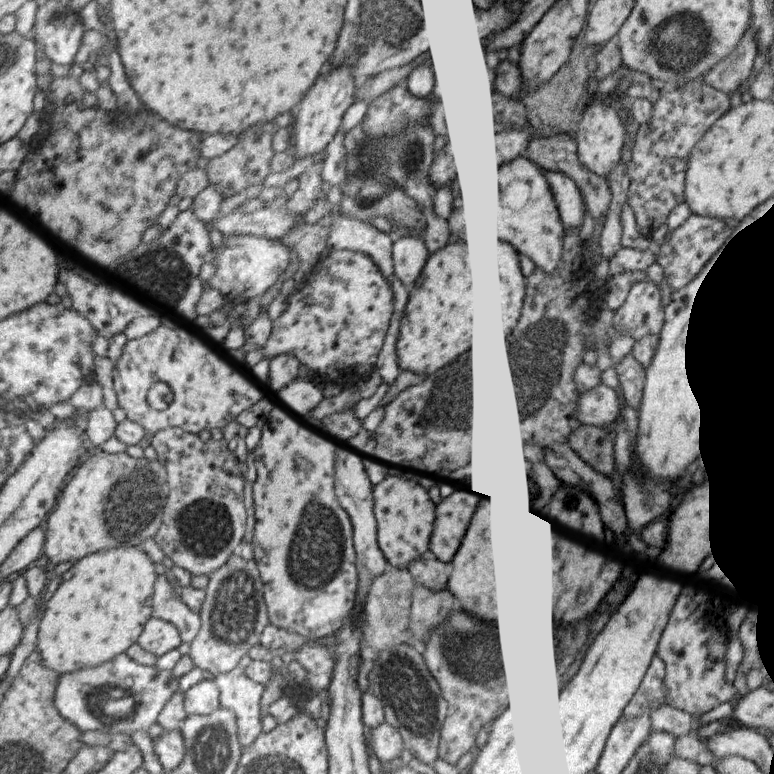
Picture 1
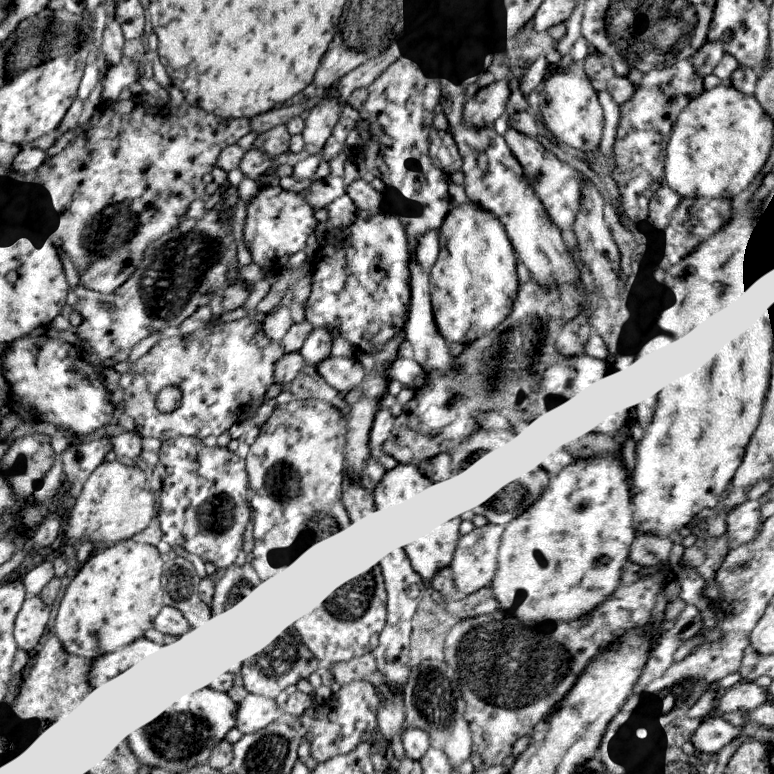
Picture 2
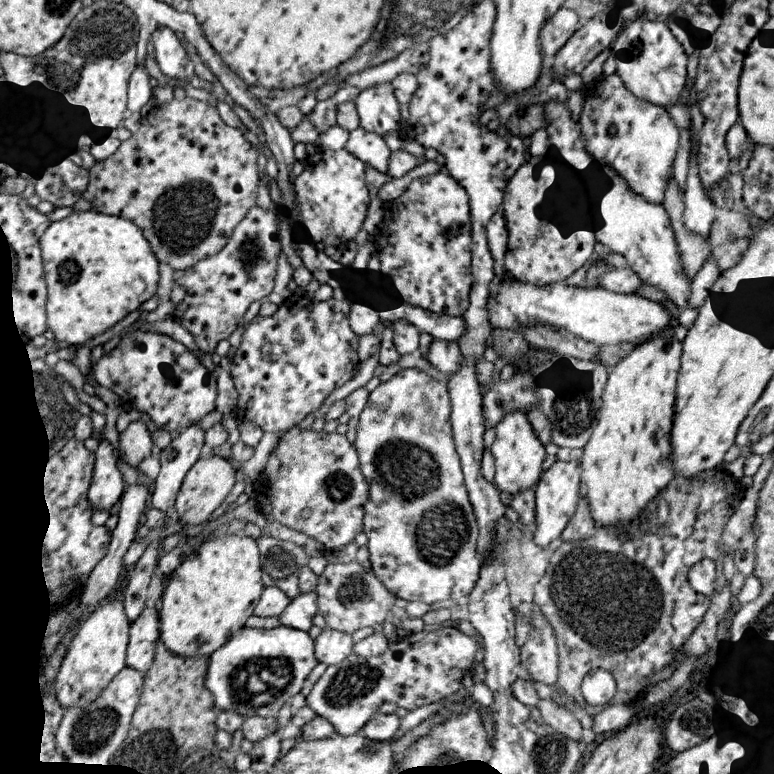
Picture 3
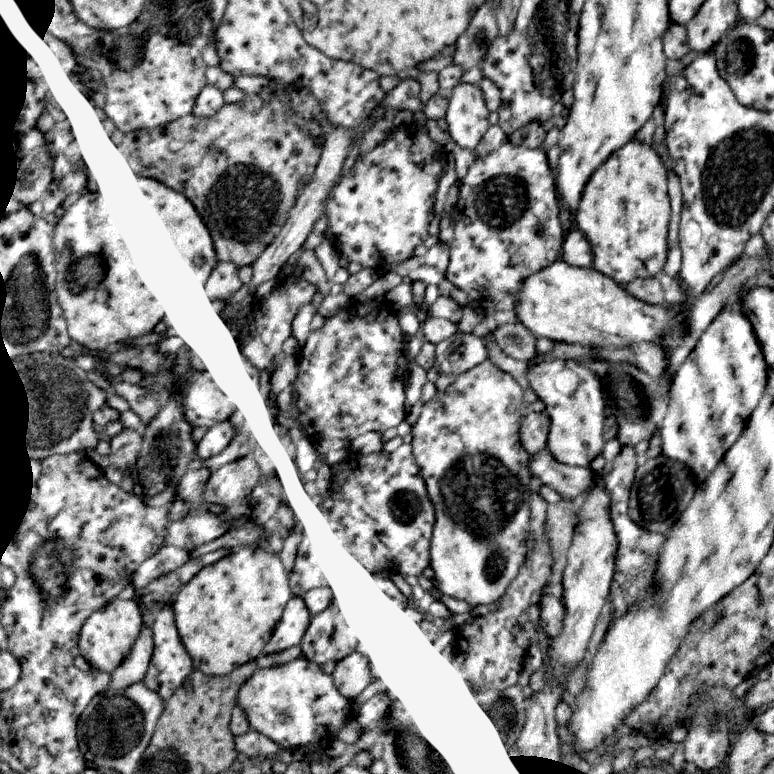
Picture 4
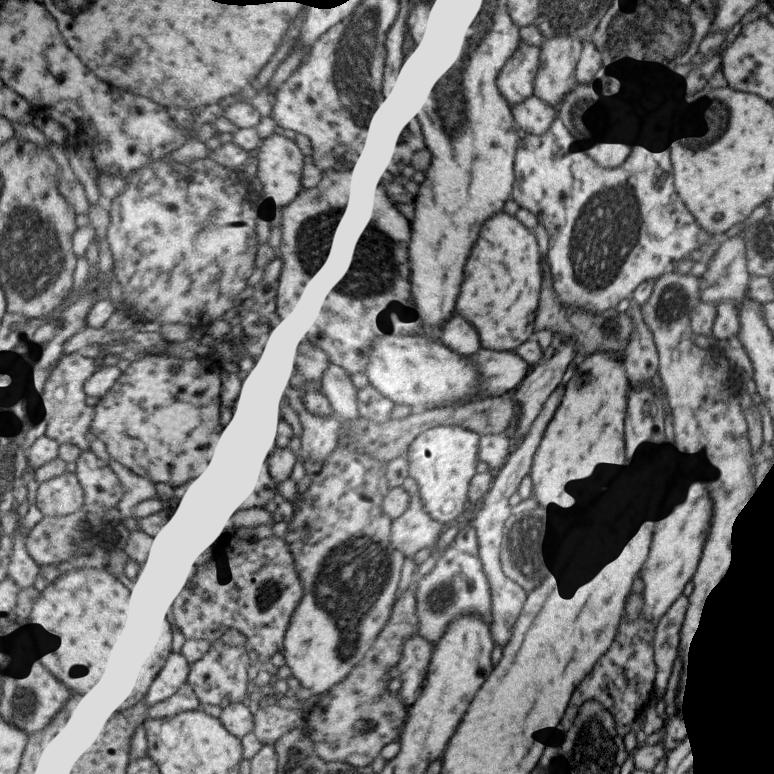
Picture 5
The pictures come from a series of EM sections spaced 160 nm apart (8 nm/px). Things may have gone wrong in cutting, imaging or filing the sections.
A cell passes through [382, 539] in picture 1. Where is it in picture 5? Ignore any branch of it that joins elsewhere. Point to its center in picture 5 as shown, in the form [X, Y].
[444, 459]

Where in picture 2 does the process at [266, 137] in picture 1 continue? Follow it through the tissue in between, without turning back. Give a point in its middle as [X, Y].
[275, 142]

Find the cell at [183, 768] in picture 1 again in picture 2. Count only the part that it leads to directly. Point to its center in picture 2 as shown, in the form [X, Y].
[337, 725]

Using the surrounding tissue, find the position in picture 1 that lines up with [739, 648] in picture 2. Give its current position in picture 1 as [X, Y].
[734, 641]

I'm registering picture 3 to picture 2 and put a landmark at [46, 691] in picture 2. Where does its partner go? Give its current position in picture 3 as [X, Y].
[154, 697]

